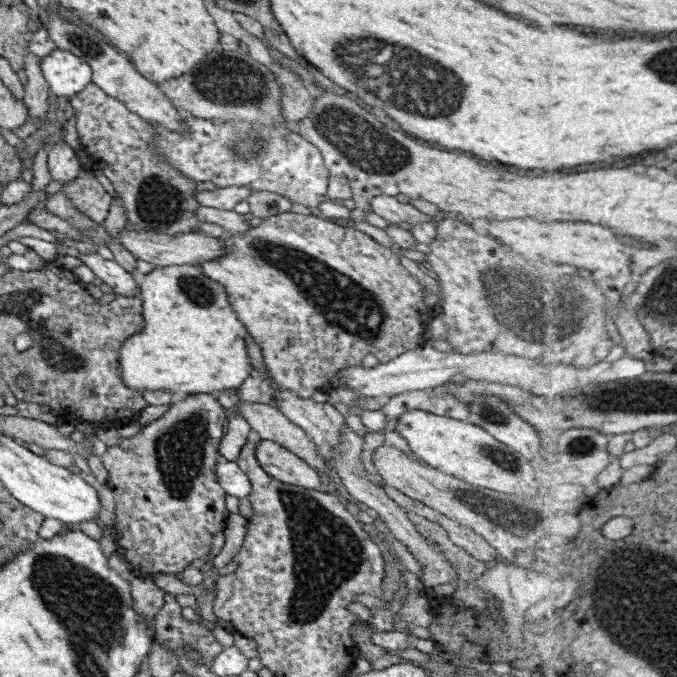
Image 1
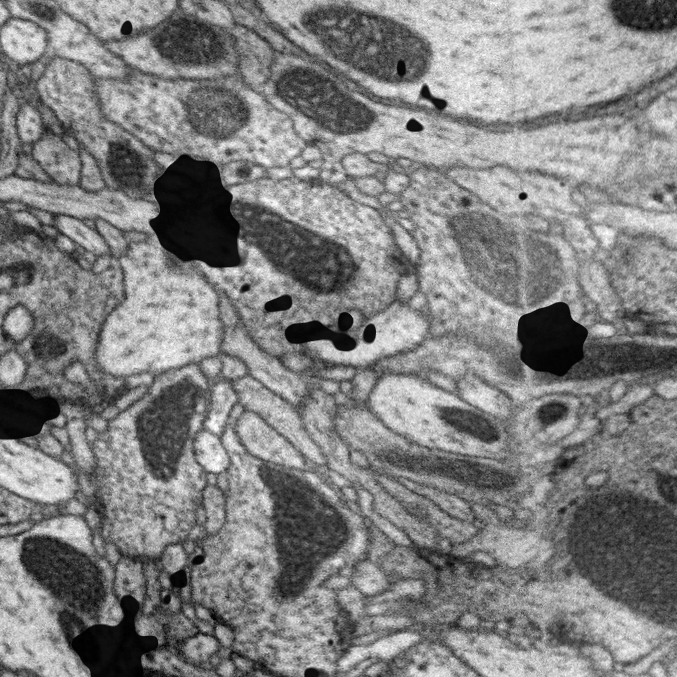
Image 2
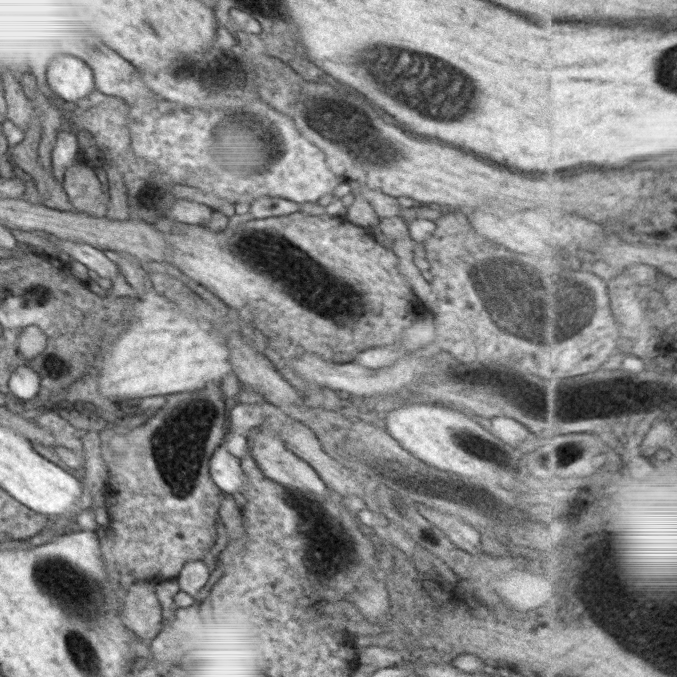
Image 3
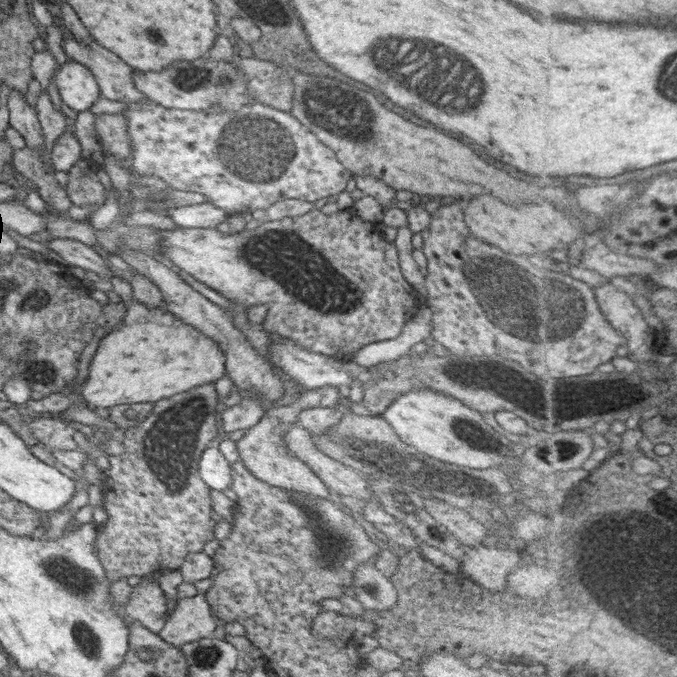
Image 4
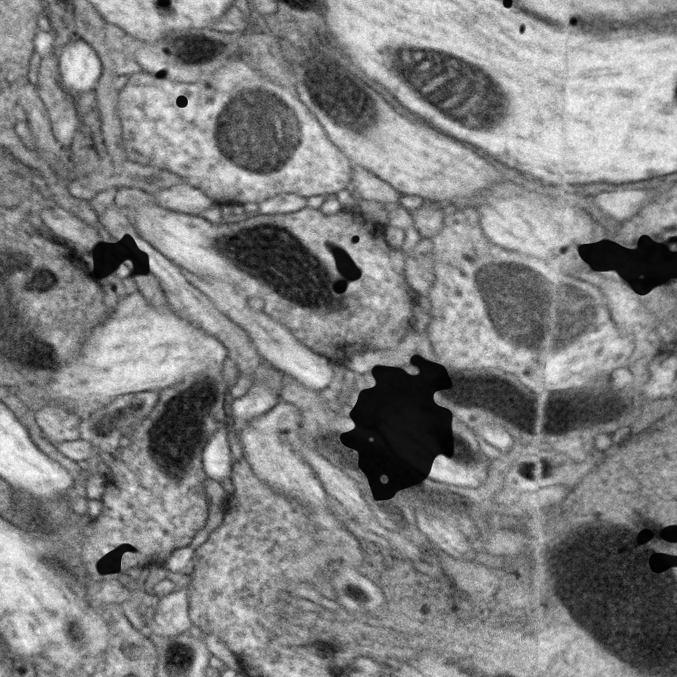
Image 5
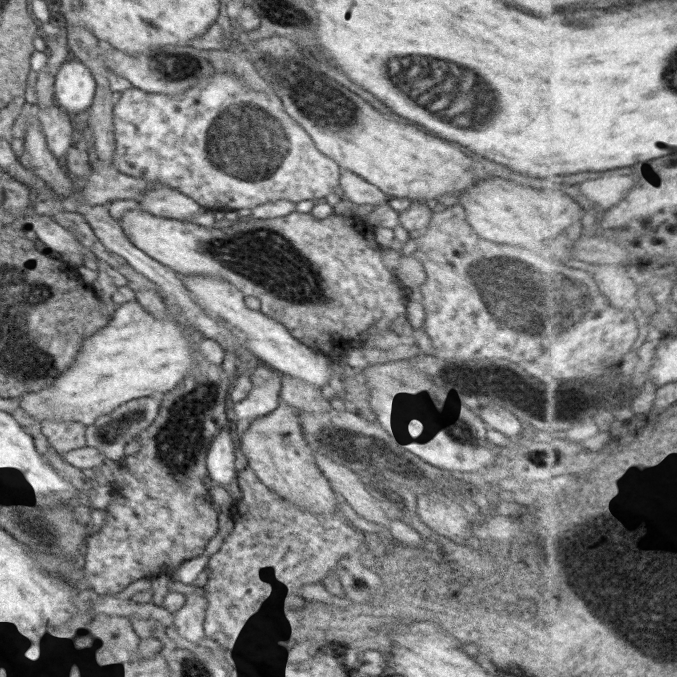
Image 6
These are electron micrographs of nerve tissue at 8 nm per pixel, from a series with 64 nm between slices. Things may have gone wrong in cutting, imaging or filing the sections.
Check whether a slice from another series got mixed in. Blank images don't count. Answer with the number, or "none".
none

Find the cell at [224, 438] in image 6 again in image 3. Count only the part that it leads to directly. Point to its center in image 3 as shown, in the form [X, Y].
[226, 471]

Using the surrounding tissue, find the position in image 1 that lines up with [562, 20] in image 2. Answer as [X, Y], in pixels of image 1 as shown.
[601, 74]

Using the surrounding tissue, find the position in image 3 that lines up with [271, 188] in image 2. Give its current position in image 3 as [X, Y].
[299, 223]

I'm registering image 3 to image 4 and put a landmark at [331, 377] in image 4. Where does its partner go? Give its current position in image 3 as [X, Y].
[331, 378]

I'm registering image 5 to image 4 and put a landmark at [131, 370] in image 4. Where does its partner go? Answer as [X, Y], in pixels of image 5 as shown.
[135, 358]

